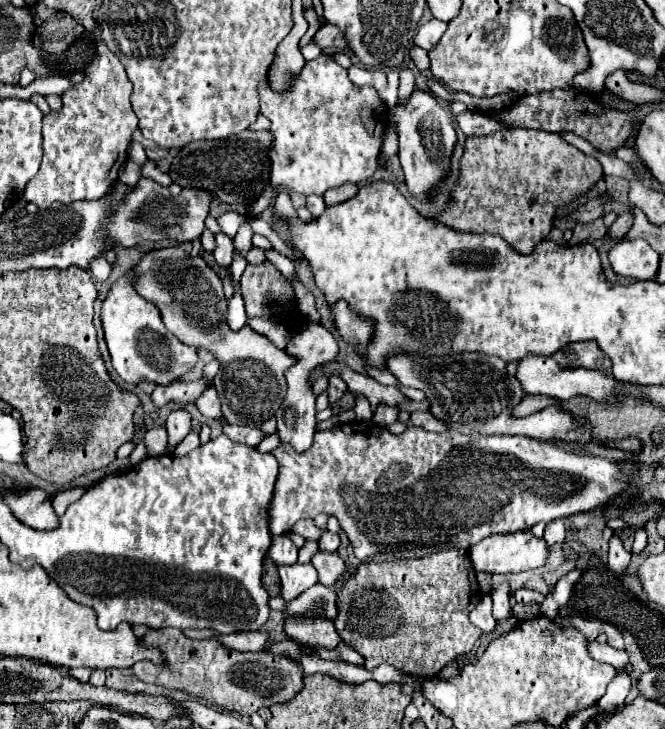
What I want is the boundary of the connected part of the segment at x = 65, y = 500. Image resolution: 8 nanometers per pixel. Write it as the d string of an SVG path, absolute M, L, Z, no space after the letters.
M74 487L74 489L66 489L66 491L56 493L56 495L52 497L54 511L56 511L58 515L62 515L62 513L66 511L66 507L68 507L70 503L74 503L82 493L84 493L84 489L82 489L82 487Z

